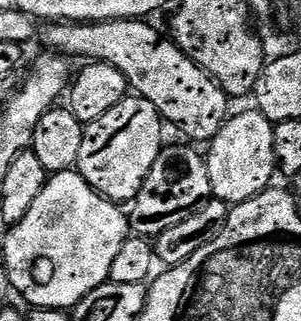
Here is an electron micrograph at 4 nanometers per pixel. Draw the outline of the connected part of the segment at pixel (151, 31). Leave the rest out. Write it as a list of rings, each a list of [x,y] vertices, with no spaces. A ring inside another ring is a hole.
[[[117,19],[103,23],[59,22],[50,31],[50,43],[63,57],[83,55],[83,60],[107,63],[124,73],[131,92],[152,101],[167,124],[179,127],[198,145],[209,144],[231,114],[231,100],[208,72],[193,63],[173,38],[161,35],[150,21]]]

